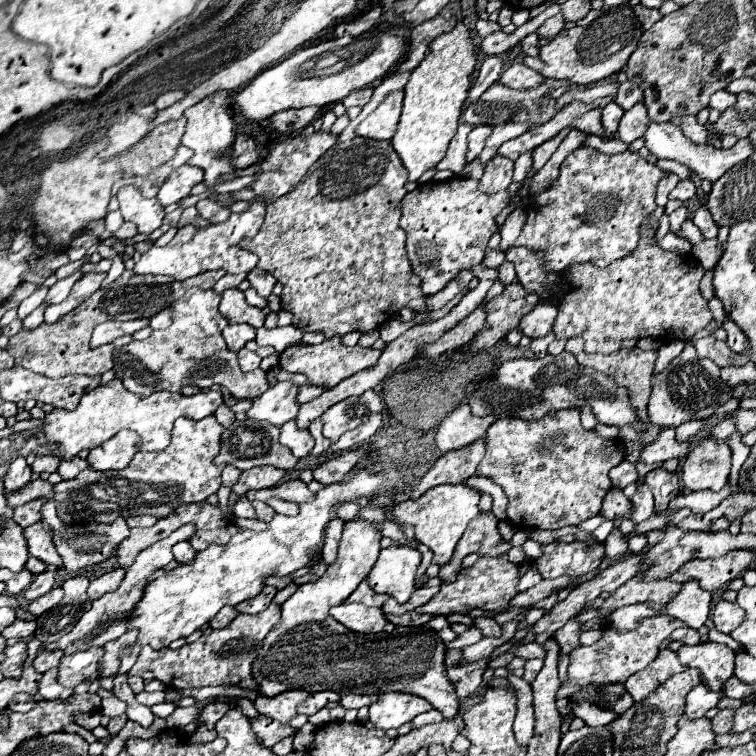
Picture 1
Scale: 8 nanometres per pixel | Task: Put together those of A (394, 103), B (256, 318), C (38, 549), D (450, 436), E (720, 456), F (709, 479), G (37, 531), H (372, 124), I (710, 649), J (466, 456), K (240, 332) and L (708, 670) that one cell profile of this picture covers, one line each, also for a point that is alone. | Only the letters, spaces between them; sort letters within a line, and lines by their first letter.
A H
B
C G
D
E F
I L
J
K

